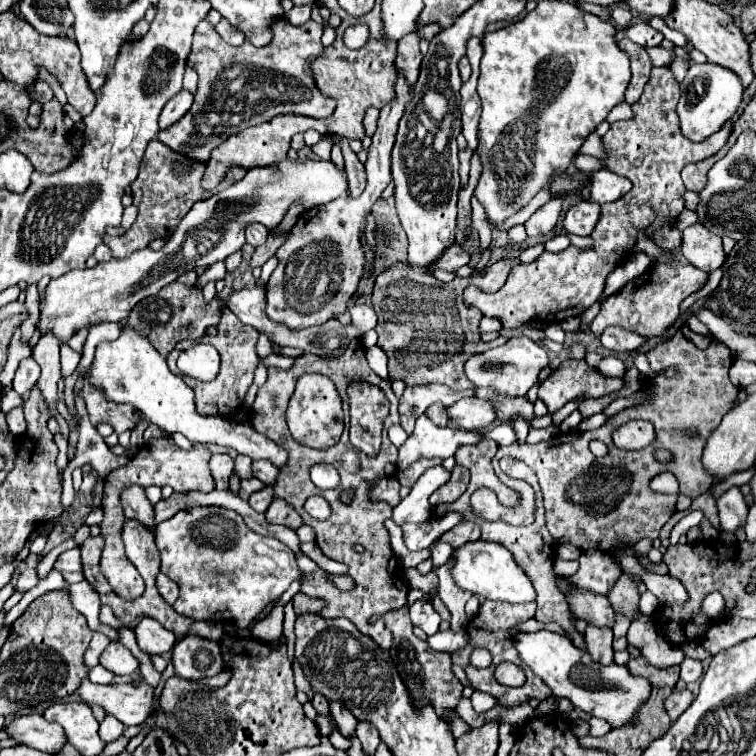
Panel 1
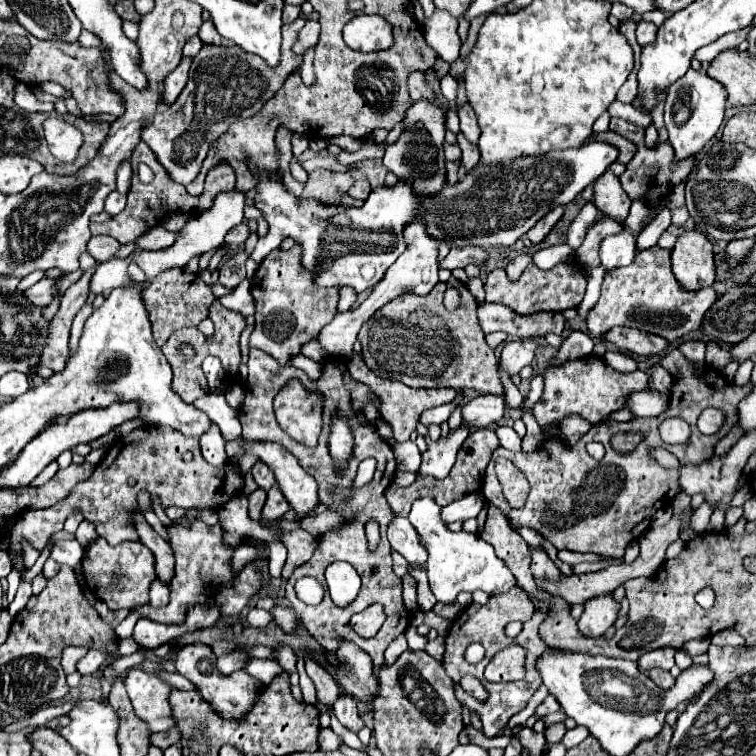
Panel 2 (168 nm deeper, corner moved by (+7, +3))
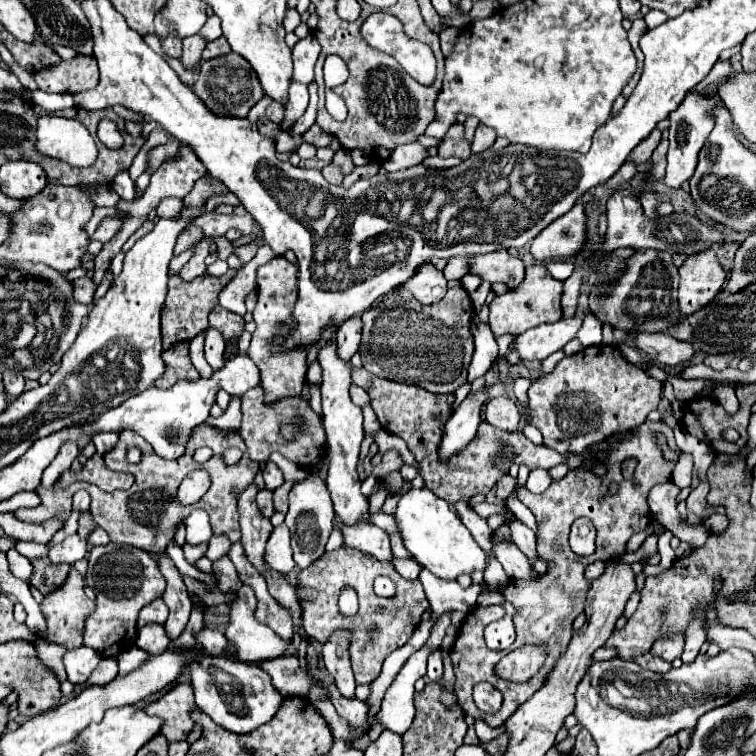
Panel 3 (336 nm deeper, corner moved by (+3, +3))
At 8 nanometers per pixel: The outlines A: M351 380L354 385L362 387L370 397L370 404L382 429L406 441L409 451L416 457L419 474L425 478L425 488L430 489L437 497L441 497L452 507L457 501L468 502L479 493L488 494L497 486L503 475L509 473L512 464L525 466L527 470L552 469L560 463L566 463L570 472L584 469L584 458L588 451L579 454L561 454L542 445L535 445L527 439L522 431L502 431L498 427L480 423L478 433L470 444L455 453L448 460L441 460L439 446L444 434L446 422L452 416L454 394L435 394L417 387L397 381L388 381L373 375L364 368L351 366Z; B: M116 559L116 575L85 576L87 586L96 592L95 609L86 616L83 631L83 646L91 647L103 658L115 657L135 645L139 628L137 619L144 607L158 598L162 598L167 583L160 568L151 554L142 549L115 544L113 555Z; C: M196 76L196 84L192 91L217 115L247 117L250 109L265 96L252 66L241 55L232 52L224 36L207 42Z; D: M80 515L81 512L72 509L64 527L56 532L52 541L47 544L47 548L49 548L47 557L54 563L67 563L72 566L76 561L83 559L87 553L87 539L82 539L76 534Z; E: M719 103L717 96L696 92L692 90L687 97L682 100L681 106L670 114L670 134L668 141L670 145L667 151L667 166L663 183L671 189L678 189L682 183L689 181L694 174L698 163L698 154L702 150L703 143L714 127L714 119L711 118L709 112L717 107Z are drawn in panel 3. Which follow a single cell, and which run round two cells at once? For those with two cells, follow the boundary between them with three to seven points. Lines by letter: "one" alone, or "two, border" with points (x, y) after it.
A: one
B: one
C: two, border (231, 52), (216, 57), (201, 62)
D: two, border (75, 534), (67, 534), (49, 548)
E: one

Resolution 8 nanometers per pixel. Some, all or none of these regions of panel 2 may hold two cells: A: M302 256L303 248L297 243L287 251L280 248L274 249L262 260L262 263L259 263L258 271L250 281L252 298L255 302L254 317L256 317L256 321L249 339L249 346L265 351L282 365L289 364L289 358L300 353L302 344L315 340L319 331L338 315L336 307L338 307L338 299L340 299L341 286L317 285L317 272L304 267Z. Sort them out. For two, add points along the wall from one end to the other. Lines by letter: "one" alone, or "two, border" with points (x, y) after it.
A: one

